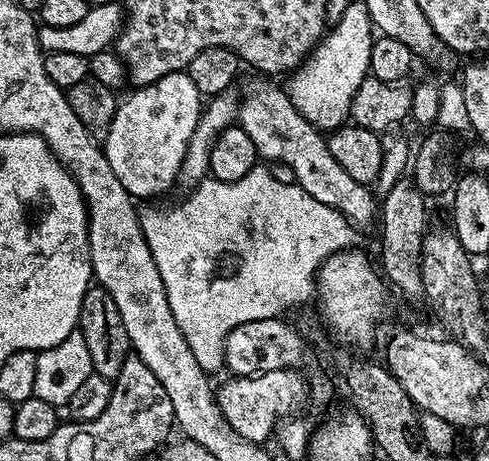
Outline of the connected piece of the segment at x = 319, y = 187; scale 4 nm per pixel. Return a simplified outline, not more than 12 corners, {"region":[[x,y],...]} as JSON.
{"region":[[265,81],[239,103],[258,156],[358,228],[379,199]]}

